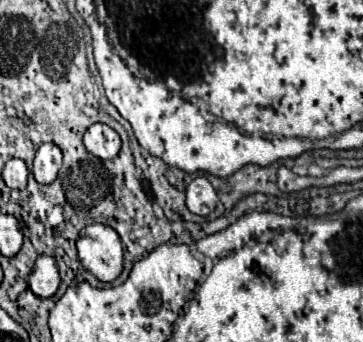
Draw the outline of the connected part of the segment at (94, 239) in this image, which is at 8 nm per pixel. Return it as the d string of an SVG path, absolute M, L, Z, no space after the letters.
M90 224L80 232L76 246L82 266L100 282L112 282L120 276L124 250L114 228L104 224Z

